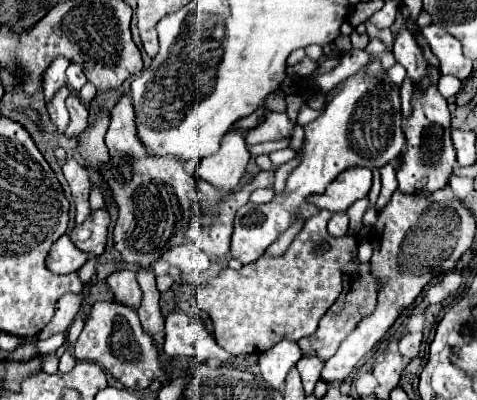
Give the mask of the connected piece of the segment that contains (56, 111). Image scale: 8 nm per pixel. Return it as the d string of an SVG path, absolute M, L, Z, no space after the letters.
M66 87L66 89L60 89L60 93L56 93L56 97L48 103L48 113L50 113L50 119L52 119L52 123L54 123L54 127L56 127L56 131L60 133L60 135L64 135L64 131L66 131L66 127L68 127L68 123L70 123L70 115L68 115L68 109L66 109L66 105L64 105L64 99L70 95L70 89Z

